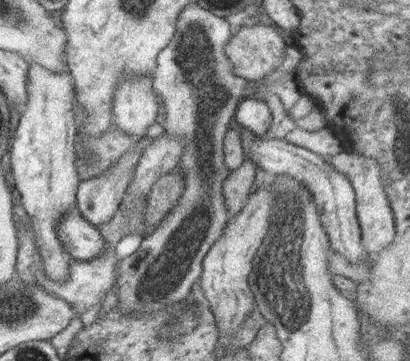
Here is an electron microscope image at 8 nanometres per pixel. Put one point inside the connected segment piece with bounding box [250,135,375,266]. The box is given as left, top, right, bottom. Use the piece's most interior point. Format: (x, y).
(334, 196)

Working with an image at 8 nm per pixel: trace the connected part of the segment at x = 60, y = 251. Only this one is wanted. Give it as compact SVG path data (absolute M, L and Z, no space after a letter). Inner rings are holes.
M34 61L28 63L28 100L13 137L10 166L21 204L29 216L27 218L45 264L44 276L62 282L68 278L70 261L75 259L62 246L55 226L64 213L76 207L77 190L81 183L75 165L78 126L72 110L77 94L72 76L67 71L57 73Z

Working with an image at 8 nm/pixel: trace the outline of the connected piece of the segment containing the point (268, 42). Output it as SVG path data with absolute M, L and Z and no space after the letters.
M270 22L246 25L238 33L231 35L225 46L225 53L231 62L232 70L250 81L262 79L272 70L276 70L284 60L284 48L293 43L282 29Z

